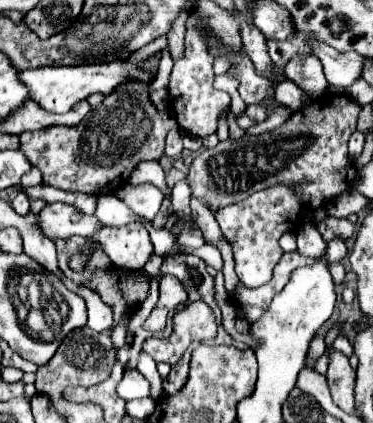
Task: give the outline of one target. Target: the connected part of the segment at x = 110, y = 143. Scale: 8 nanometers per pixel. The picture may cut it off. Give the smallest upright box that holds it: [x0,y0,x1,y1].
[21,82,175,194]

